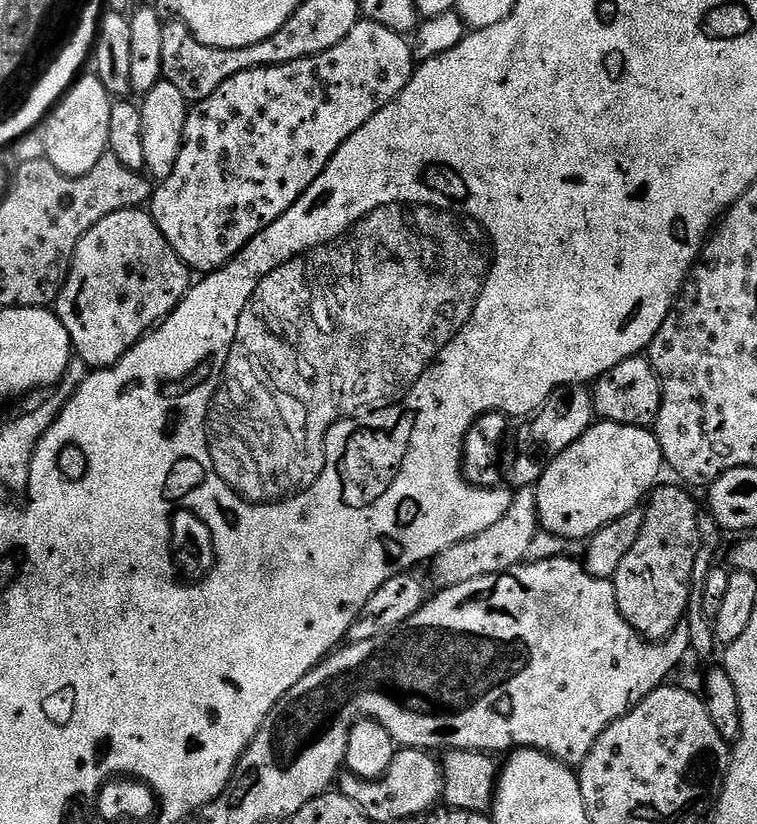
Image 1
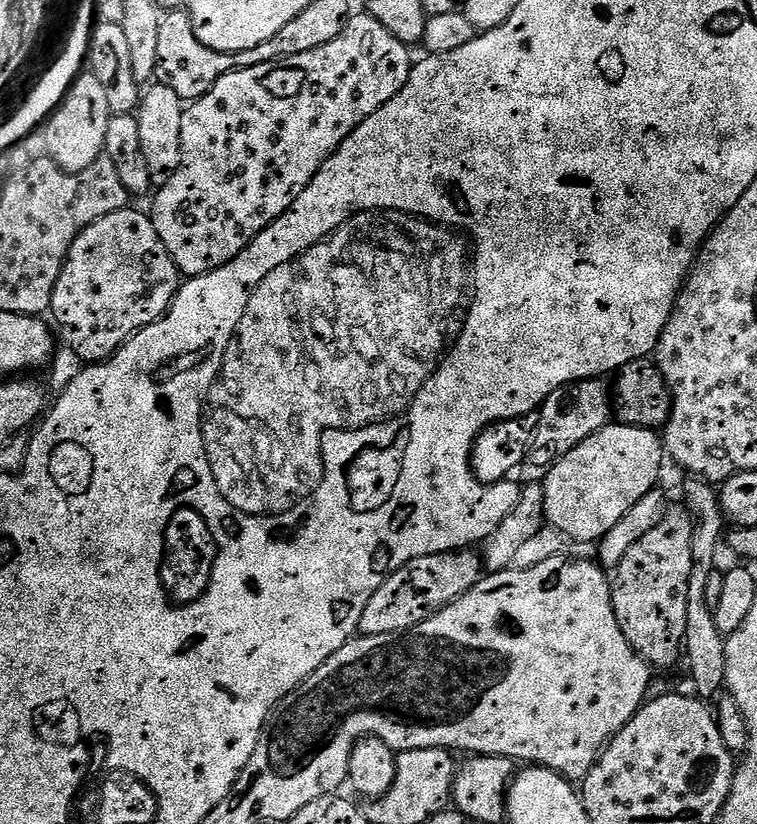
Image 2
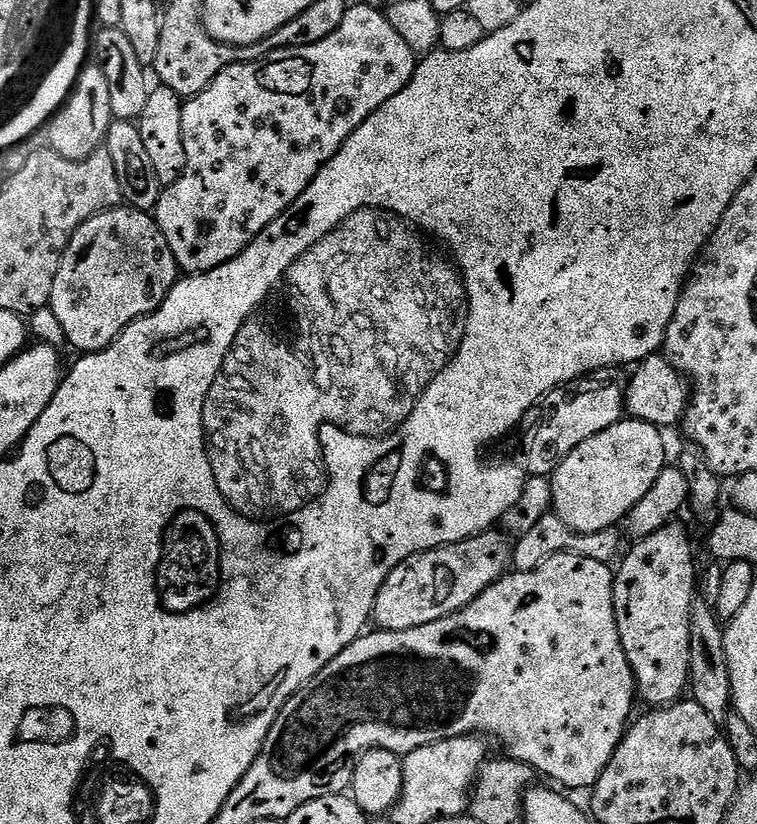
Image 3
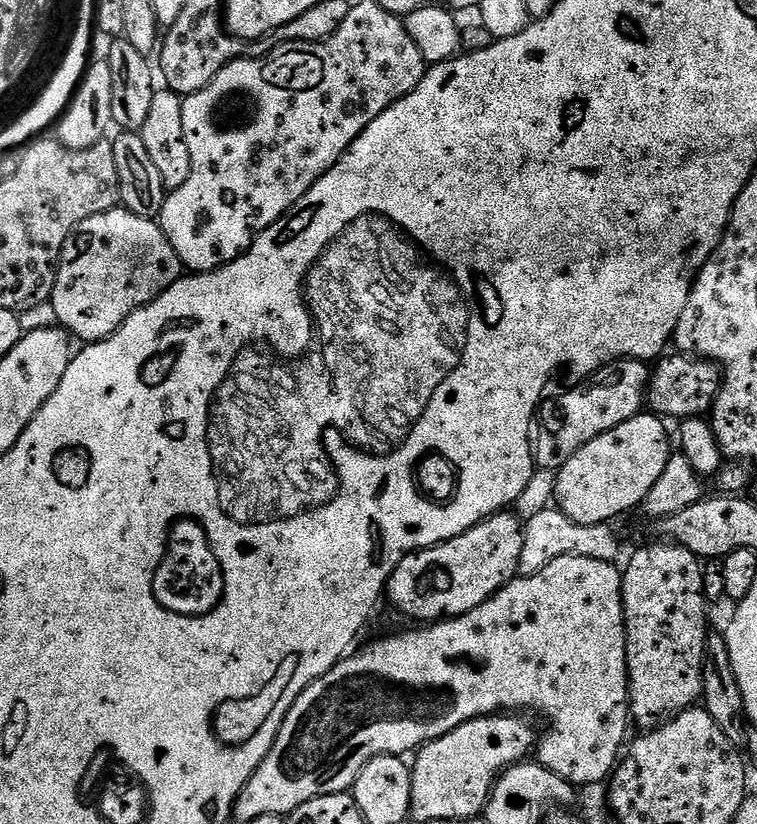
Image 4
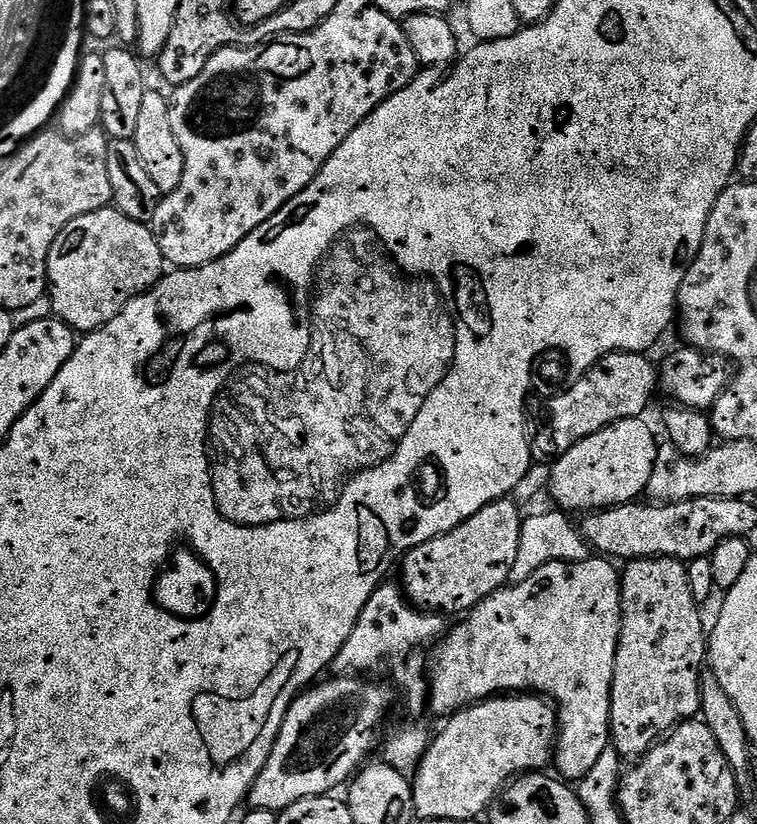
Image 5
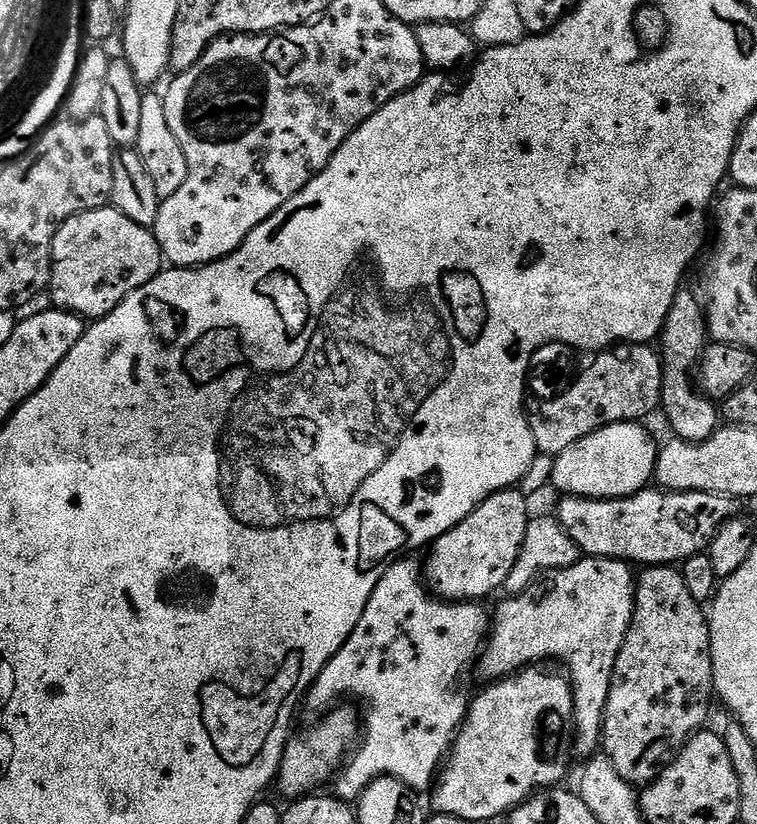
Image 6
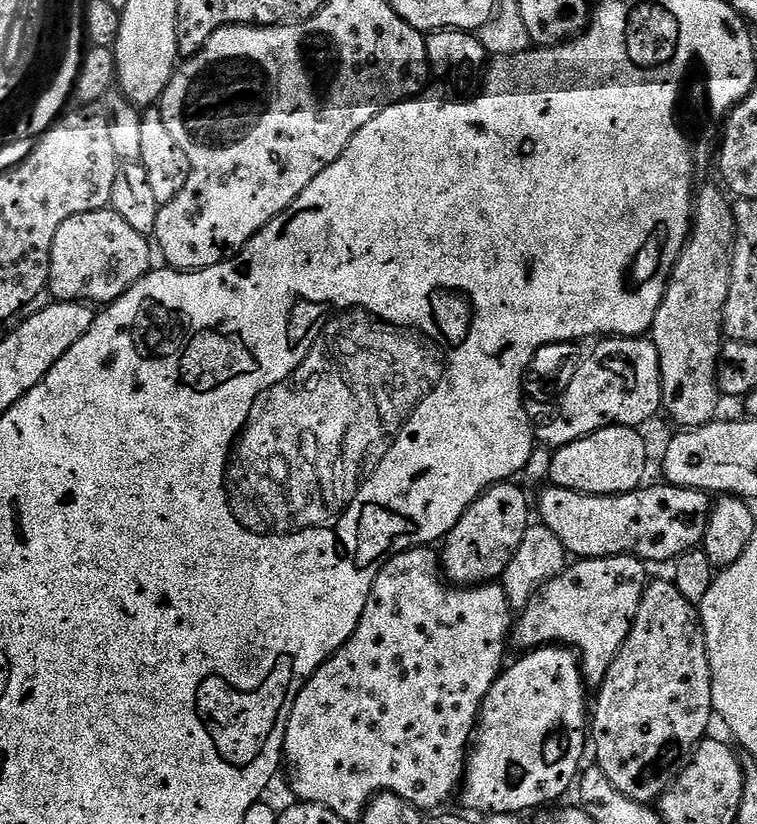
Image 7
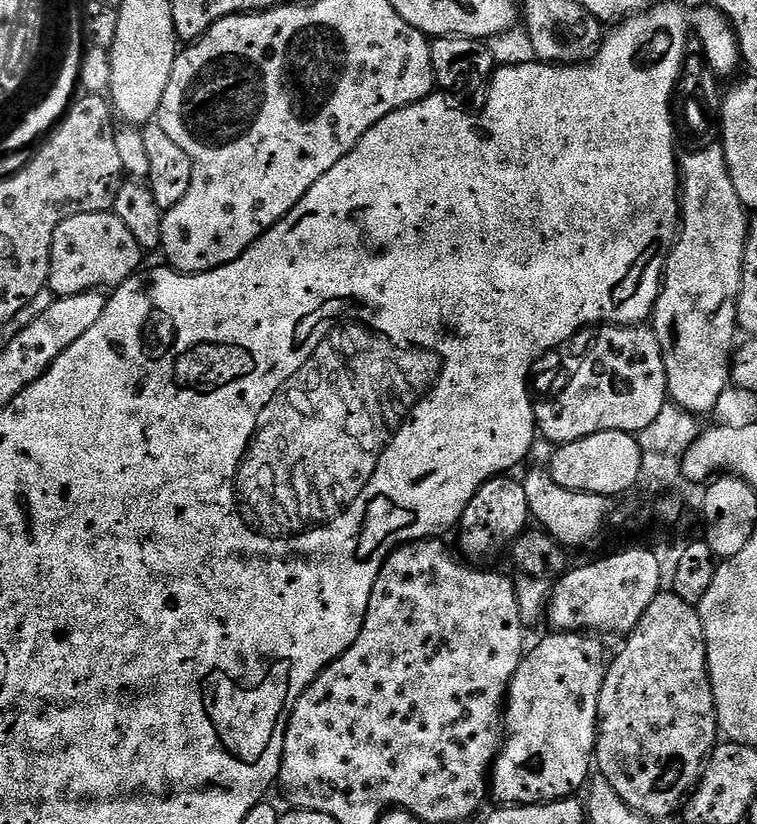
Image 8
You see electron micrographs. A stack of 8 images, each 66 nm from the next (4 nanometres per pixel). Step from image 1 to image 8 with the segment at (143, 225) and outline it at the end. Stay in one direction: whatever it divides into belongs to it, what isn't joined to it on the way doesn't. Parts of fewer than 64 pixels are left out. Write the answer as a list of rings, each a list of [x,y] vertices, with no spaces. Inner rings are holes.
[[[80,212],[77,216],[66,218],[58,230],[54,230],[48,287],[56,298],[114,290],[141,271],[140,256],[142,250],[138,242],[134,242],[134,234],[130,234],[130,229],[115,212]]]

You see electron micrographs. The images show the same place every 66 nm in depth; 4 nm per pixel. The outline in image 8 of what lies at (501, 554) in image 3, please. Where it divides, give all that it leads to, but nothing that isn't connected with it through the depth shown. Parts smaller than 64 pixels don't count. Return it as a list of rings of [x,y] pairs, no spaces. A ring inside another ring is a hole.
[[[505,474],[487,480],[467,504],[458,525],[460,548],[466,556],[464,558],[469,563],[482,564],[482,561],[514,544],[517,537],[523,535],[529,527],[530,521],[526,490],[521,479]]]

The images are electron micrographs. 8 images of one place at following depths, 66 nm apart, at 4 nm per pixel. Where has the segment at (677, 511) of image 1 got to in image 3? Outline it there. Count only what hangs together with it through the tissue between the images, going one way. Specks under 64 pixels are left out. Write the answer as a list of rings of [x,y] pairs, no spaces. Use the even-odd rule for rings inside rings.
[[[673,522],[631,546],[633,548],[628,553],[625,551],[619,561],[620,569],[615,569],[612,585],[618,634],[636,679],[639,699],[645,700],[648,706],[667,706],[677,703],[690,684],[690,618],[698,596],[698,568],[696,572],[696,564],[692,561],[692,540],[680,522]]]

